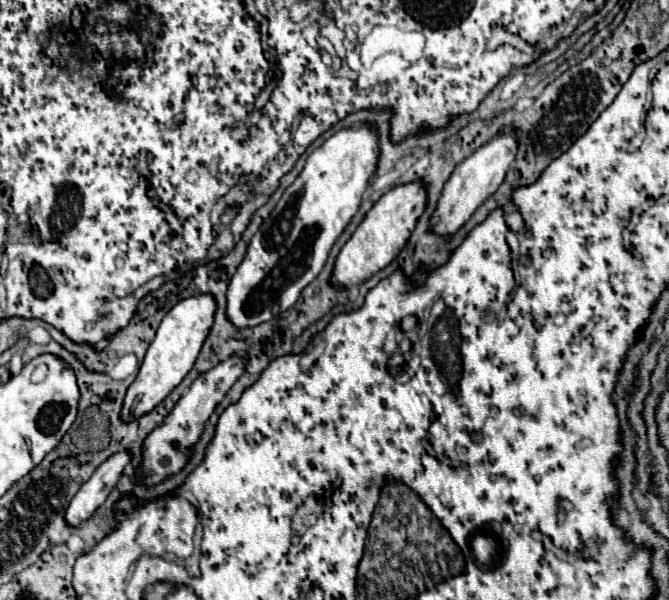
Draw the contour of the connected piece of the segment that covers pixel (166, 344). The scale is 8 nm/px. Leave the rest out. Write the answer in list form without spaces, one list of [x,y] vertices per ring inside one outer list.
[[[212,294],[190,296],[186,300],[180,300],[176,306],[168,310],[144,356],[136,380],[128,388],[128,394],[124,398],[124,410],[122,410],[124,420],[134,420],[150,412],[184,380],[184,376],[194,366],[194,360],[200,354],[200,348],[214,324],[214,312],[216,312],[216,300],[212,298]]]

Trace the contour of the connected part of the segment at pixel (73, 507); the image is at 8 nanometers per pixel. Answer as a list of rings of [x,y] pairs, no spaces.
[[[122,450],[112,454],[108,460],[104,460],[92,478],[82,484],[80,492],[72,498],[68,510],[66,510],[66,522],[72,526],[78,526],[82,520],[90,518],[94,510],[106,500],[106,496],[112,492],[116,482],[120,480],[124,468],[130,464],[132,452]]]

